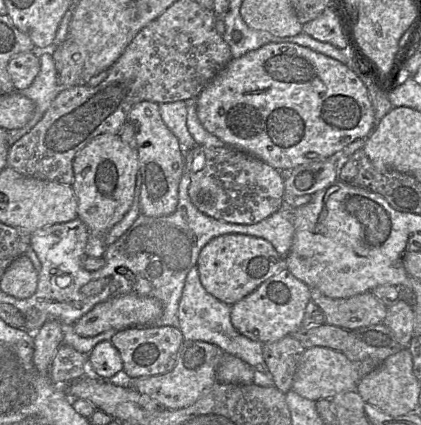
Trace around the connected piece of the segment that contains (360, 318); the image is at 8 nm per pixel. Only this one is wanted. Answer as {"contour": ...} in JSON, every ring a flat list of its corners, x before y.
{"contour":[[311,289,311,301,323,311,324,324,348,331,382,324,387,314,387,307,372,291,347,299,333,299]]}

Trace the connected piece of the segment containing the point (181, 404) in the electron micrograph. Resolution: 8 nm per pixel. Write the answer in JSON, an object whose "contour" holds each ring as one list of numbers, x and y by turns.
{"contour":[[184,340,172,371,162,375,139,378,127,383,139,393,156,401,163,409,186,408,217,383,215,370,224,353,219,347,207,342]]}

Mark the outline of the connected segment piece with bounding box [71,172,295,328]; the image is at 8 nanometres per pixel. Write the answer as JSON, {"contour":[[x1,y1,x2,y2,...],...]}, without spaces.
{"contour":[[184,172,179,184,179,200,175,212,170,215,160,217,150,217,140,213,132,226,117,241,106,248,103,255,105,259,104,266,96,271,87,270,86,272,82,269,82,271,72,273,71,277,74,278,73,285,83,285,84,287,90,283,89,280,107,277,109,274,112,274,114,267,114,271,117,271,117,273,114,274,114,277,111,280,109,280,115,282,116,289,113,292,113,297,126,294,136,294,156,298,162,303,163,313,161,318,154,326,171,326,178,328,179,301,185,285,187,274,193,267,196,266,199,254,203,247,214,238,226,234,243,234,265,239,273,245,274,249,282,257,284,266,284,258,289,253,294,239,295,231,291,221,291,211,293,208,282,208,267,219,256,224,227,223,203,214,192,204,188,195,189,184,190,176]]}

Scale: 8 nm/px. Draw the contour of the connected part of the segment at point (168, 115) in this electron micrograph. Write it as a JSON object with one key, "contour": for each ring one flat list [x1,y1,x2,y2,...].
{"contour":[[186,101,159,104,159,112,165,125,178,139,184,153,197,145,187,128]]}

